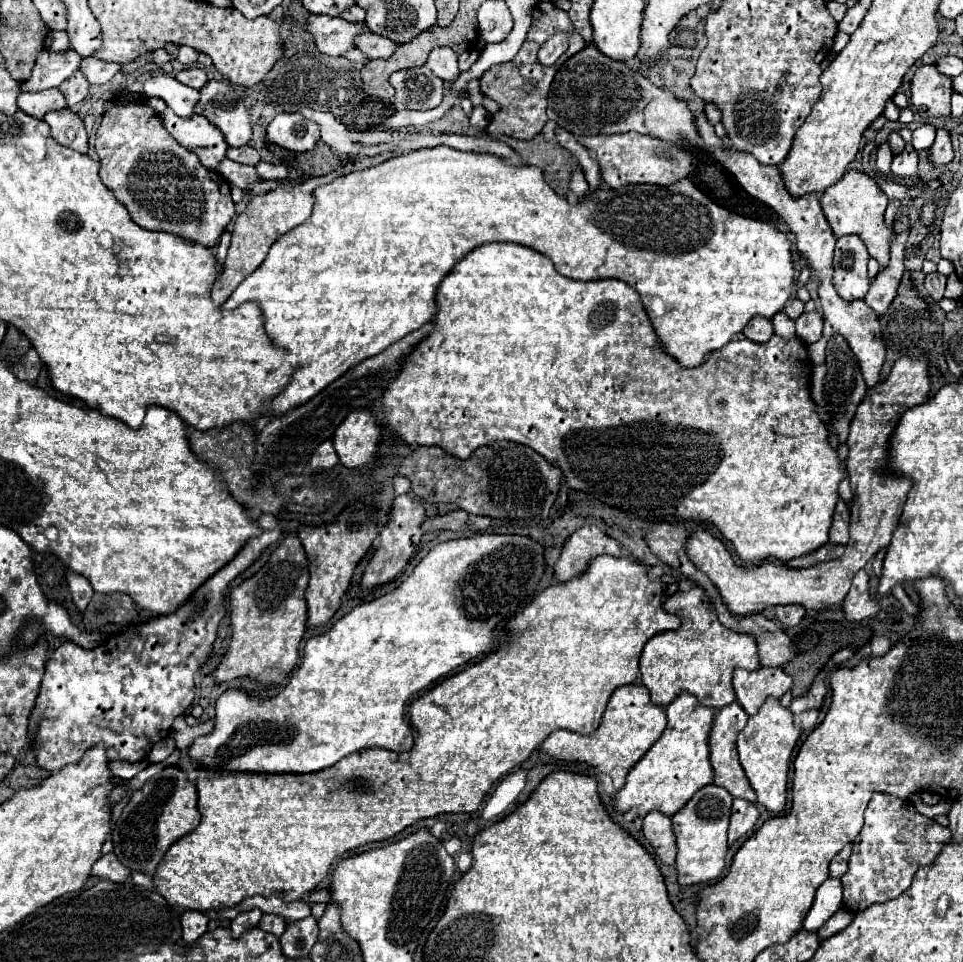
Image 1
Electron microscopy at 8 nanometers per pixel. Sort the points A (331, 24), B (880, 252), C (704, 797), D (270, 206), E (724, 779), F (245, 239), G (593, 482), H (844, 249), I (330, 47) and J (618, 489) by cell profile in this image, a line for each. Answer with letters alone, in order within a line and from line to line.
A I
B
C
D F
E
G J
H

